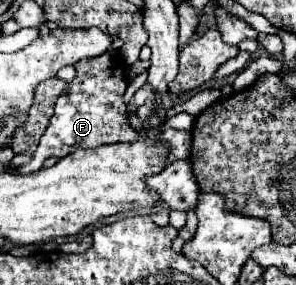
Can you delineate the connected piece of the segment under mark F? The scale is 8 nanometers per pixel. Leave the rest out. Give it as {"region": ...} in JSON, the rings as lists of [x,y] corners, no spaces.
{"region":[[[110,46],[108,54],[76,62],[76,76],[68,84],[68,94],[56,100],[54,116],[38,144],[38,152],[34,152],[32,160],[20,168],[22,174],[40,170],[42,162],[50,156],[64,158],[78,148],[98,148],[104,144],[116,144],[120,140],[134,142],[138,138],[138,132],[128,124],[126,118],[124,92],[128,88],[128,80],[124,76],[124,70],[120,70],[124,68],[124,60],[116,54],[110,54],[112,50],[114,46]]]}

